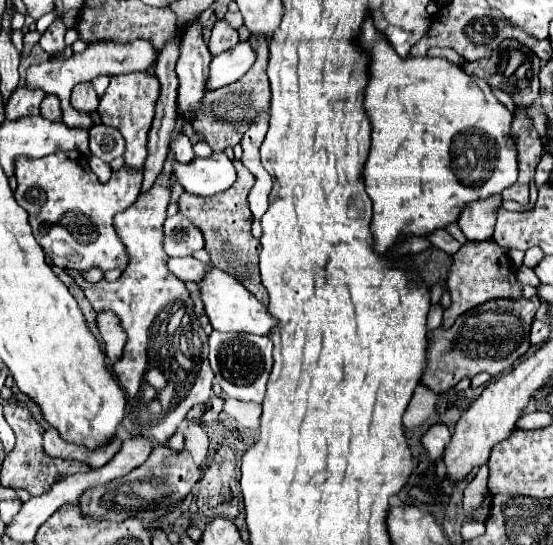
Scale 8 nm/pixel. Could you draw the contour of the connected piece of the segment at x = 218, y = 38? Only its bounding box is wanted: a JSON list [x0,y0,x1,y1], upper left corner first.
[207,19,239,55]

